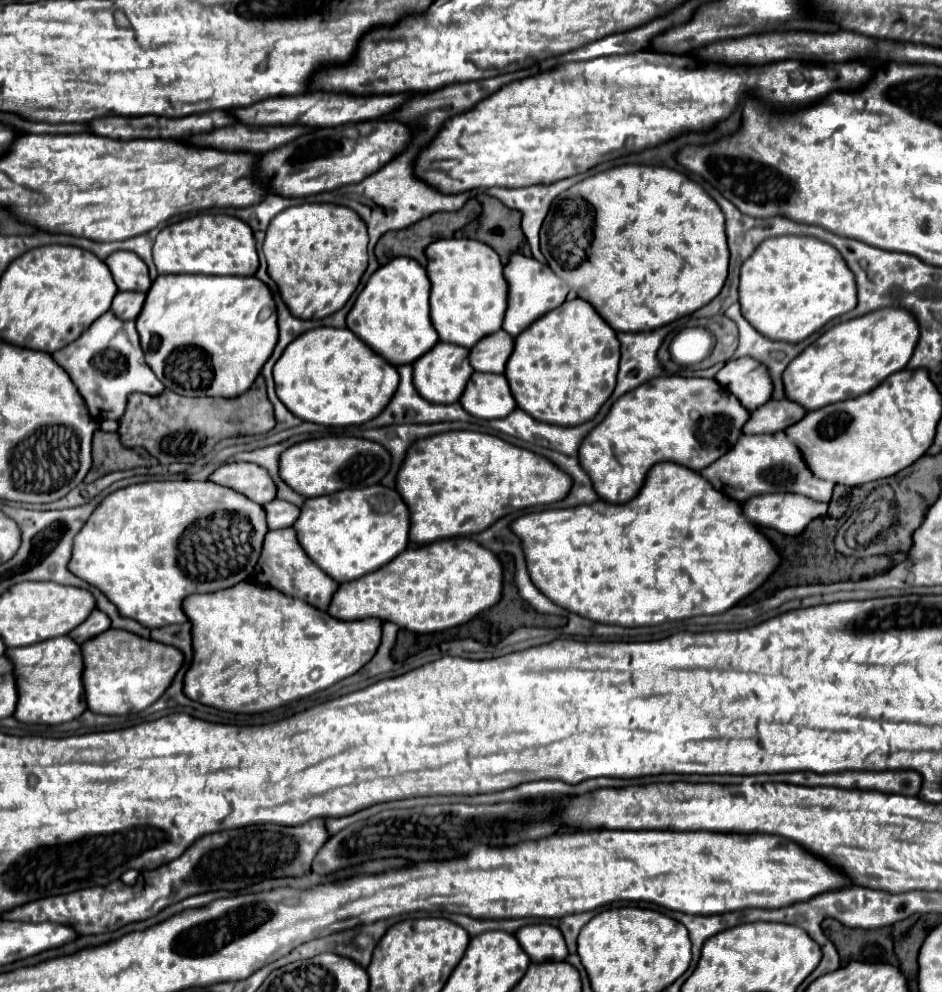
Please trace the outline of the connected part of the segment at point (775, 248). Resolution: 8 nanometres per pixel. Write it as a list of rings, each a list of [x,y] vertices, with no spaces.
[[[798,235],[772,237],[762,241],[756,247],[756,251],[742,263],[738,301],[744,319],[758,333],[776,341],[800,343],[834,317],[844,315],[856,307],[856,281],[848,265],[842,261],[842,255],[832,245],[816,237],[798,237]]]

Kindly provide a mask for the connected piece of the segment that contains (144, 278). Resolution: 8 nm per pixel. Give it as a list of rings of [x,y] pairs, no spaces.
[[[116,251],[106,259],[106,265],[120,291],[148,291],[152,281],[146,263],[132,251]]]

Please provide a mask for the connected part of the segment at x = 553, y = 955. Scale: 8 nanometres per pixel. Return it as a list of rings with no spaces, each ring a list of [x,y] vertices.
[[[540,923],[540,925],[524,925],[516,931],[516,939],[522,949],[528,953],[530,961],[564,961],[568,955],[564,937],[558,927]]]

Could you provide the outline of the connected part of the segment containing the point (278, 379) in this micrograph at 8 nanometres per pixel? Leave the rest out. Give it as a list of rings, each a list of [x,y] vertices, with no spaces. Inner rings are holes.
[[[318,327],[296,337],[274,365],[276,395],[302,421],[328,427],[360,425],[376,417],[398,387],[398,371],[372,353],[350,329]]]

